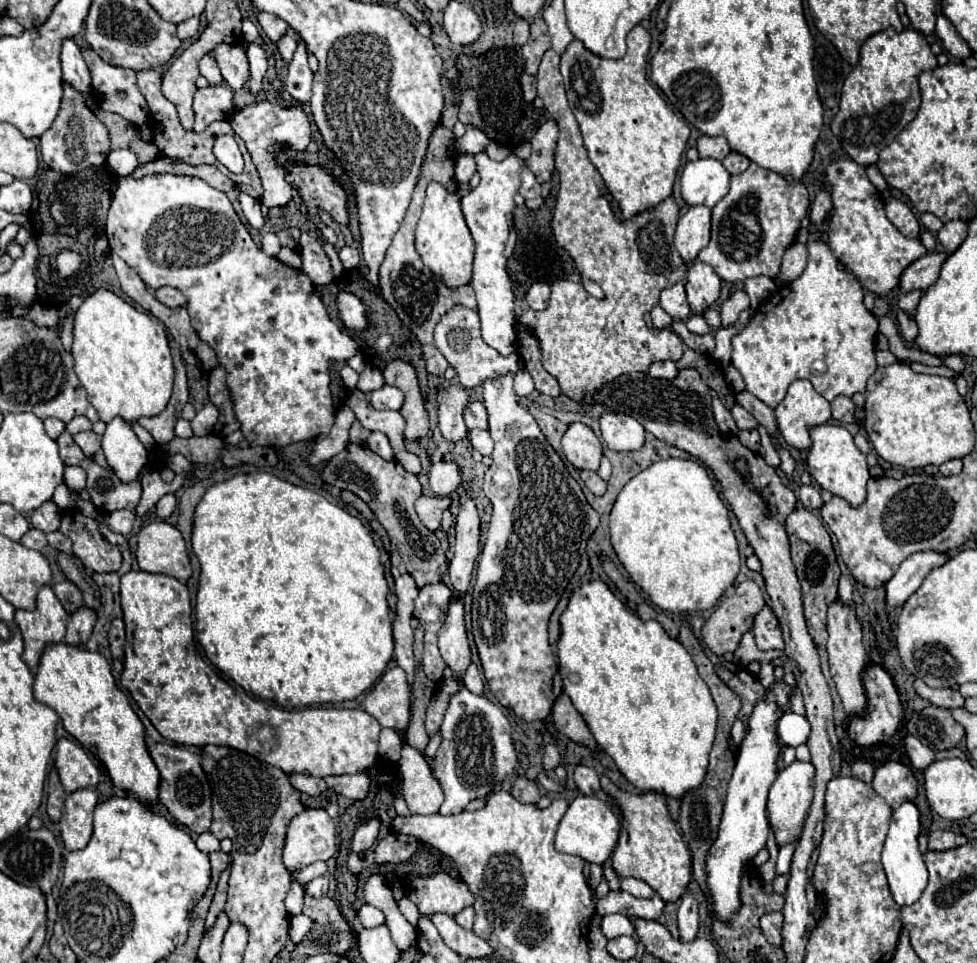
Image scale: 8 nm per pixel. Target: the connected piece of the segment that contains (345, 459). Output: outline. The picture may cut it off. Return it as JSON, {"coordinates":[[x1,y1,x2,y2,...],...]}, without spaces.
{"coordinates":[[349,443,339,455,327,461,323,467,323,481,337,489,355,493,371,507,379,523,389,533,393,547,391,565,397,567,399,573,411,575,419,589,443,579,447,573,445,551,441,549,439,539,419,521,415,513,415,501,421,497,421,483,417,475,409,473,399,461,385,461,369,447]]}

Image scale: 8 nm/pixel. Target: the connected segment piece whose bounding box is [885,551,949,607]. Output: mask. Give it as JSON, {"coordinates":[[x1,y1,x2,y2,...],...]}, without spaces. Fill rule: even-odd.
{"coordinates":[[923,551,923,553,909,555,901,563,897,573,885,585,887,605,891,605,891,607,903,605,919,589,919,585,927,577,927,573,935,567,945,565,947,559,949,559,947,553,939,553,939,551]]}

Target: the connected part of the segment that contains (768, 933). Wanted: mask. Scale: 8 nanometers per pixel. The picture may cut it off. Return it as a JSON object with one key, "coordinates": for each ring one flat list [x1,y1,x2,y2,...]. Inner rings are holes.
{"coordinates":[[781,911,765,913,761,917,761,931,771,945,781,947,781,925,783,925,783,913]]}

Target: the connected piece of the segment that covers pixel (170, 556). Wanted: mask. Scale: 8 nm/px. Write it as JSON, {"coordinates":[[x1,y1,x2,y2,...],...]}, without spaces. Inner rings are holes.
{"coordinates":[[165,521,151,523,145,525,137,537,139,541,135,557,141,571,163,573,183,583,191,577,191,563,185,541,173,525]]}

